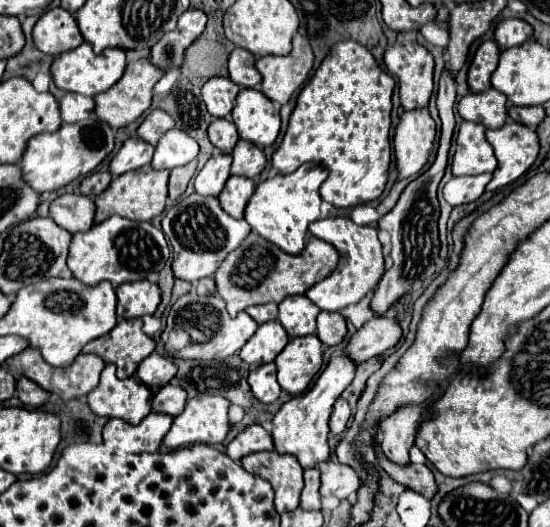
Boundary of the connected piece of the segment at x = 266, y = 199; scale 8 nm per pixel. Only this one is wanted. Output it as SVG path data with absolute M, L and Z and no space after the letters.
M303 164L293 174L277 174L261 182L245 208L245 220L265 240L273 242L287 254L299 254L305 248L307 226L319 218L319 186L327 178L327 170L317 164Z

